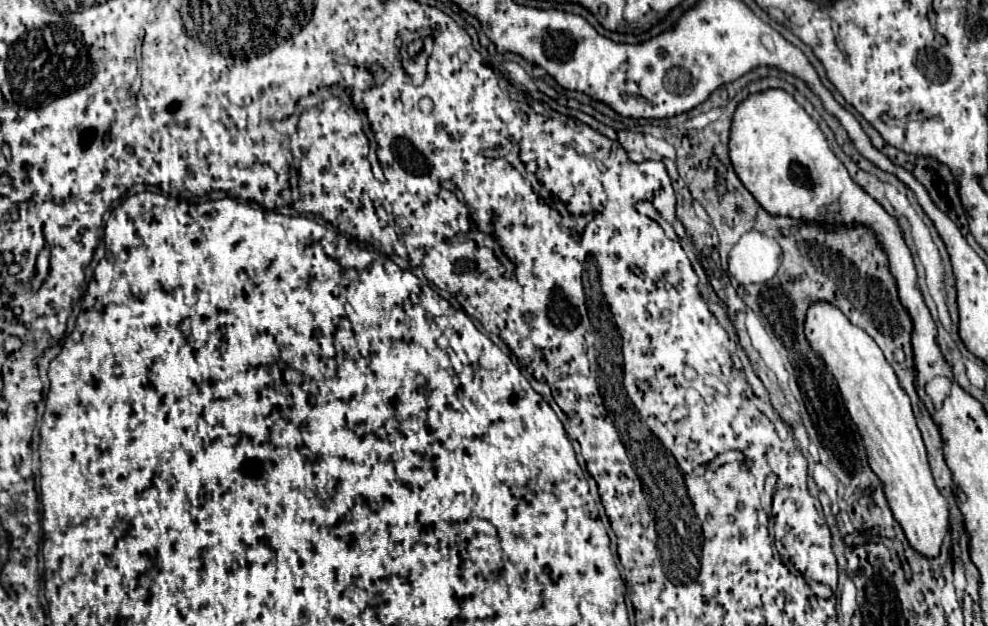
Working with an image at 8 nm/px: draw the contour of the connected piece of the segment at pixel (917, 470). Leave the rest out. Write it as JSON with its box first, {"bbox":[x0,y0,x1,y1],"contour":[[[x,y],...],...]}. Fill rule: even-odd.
{"bbox":[804,303,948,557],"contour":[[[828,303],[810,305],[804,331],[812,349],[824,359],[838,383],[844,405],[864,439],[868,463],[880,477],[888,505],[902,525],[906,539],[918,553],[936,557],[948,531],[948,505],[934,485],[910,399],[900,387],[894,369],[886,363],[876,341]]]}

